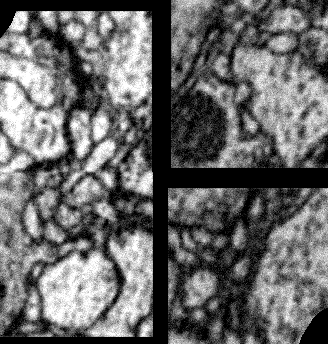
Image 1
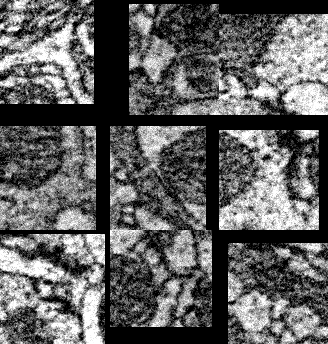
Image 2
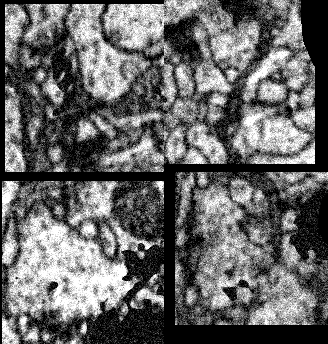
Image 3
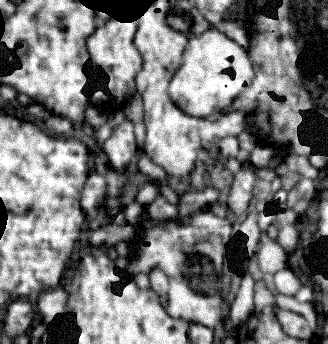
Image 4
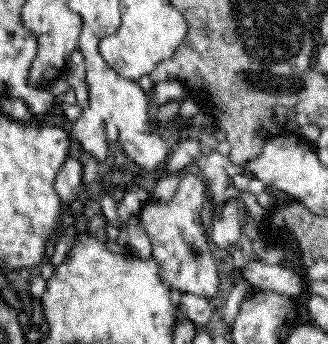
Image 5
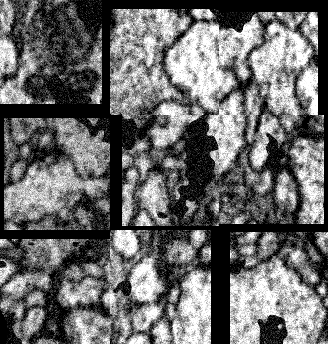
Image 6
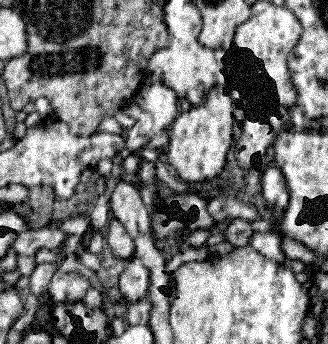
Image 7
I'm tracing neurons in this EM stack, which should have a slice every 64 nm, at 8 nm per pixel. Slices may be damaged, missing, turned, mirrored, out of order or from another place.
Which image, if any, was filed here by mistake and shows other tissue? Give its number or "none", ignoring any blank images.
2

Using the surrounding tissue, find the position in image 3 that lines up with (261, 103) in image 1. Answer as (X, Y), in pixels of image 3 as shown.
(91, 256)

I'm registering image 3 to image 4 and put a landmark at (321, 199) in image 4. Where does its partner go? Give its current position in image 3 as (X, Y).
(242, 114)

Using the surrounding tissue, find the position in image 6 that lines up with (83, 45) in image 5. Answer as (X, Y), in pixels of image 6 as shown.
(248, 79)

